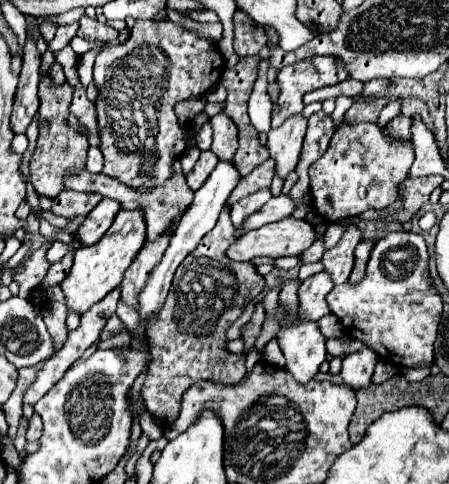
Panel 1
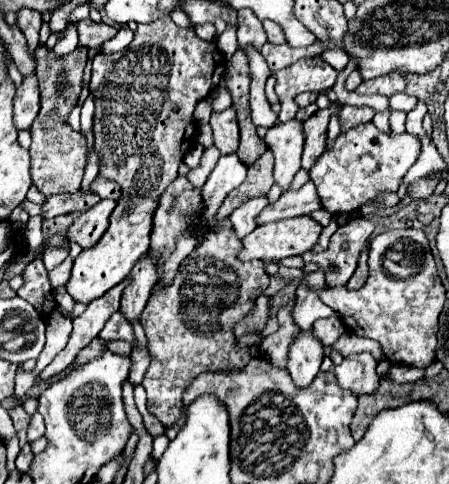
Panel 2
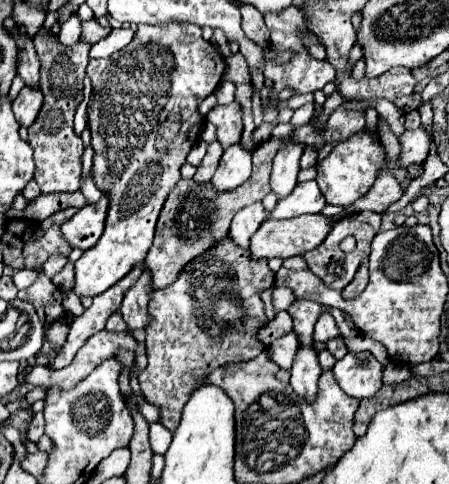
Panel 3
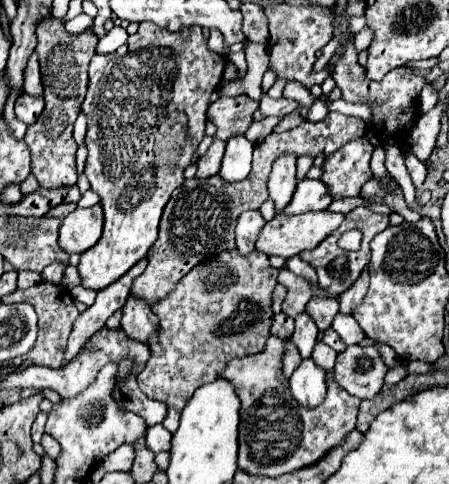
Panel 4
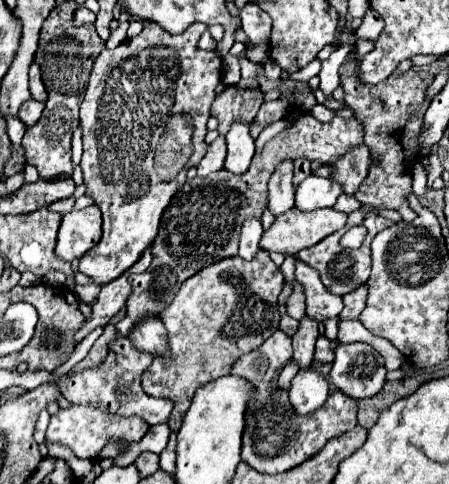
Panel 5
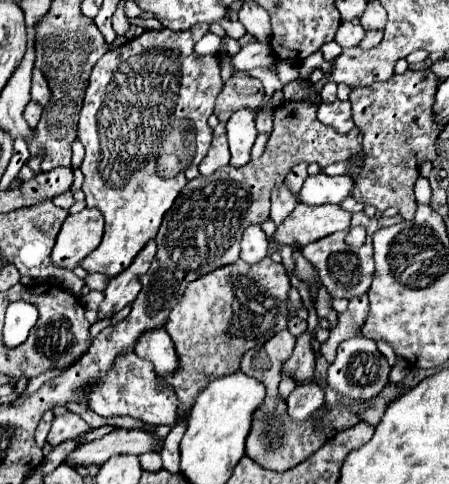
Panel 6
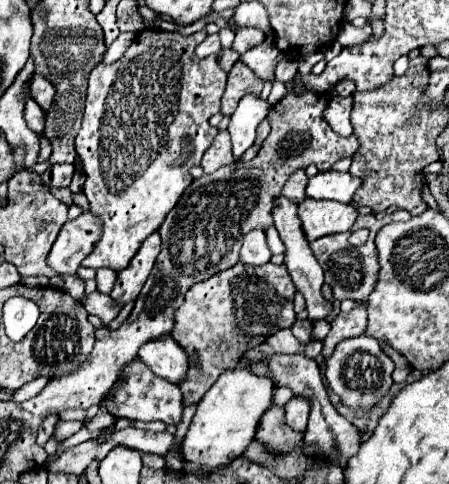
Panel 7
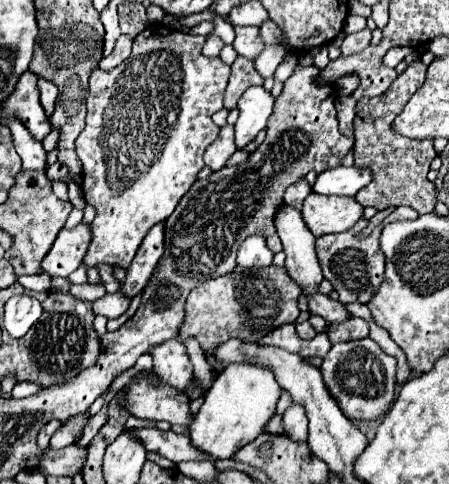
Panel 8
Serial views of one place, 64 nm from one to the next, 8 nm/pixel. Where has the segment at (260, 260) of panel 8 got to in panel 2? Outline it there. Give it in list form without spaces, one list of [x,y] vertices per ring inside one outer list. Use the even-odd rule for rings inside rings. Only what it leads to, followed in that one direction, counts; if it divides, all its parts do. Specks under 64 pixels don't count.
[[[260,196],[260,198],[252,198],[252,200],[244,202],[240,208],[236,208],[236,212],[232,212],[230,222],[232,222],[232,228],[240,240],[244,236],[248,236],[258,226],[256,218],[264,210],[266,204],[268,204],[266,196]]]

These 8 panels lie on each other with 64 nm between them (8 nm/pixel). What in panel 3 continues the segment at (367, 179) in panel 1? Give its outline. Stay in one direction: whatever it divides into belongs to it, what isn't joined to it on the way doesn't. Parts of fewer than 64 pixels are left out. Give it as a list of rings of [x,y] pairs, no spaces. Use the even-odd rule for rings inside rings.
[[[420,126],[416,130],[406,130],[400,136],[400,144],[402,144],[402,158],[400,164],[406,168],[412,162],[424,162],[430,146],[432,146],[432,138],[426,134],[426,128]],[[364,130],[364,132],[344,140],[344,144],[338,144],[320,164],[316,164],[316,168],[318,168],[316,182],[322,190],[322,194],[326,196],[328,204],[350,206],[354,200],[358,200],[360,196],[364,196],[370,190],[380,166],[386,166],[384,148],[382,148],[378,136],[372,136],[372,134],[368,134],[368,130]]]

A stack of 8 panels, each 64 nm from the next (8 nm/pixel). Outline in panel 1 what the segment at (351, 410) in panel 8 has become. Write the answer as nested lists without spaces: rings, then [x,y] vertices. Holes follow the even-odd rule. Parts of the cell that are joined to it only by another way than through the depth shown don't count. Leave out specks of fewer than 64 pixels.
[[[368,348],[354,352],[354,354],[348,354],[342,360],[340,378],[344,380],[346,386],[350,386],[354,390],[368,388],[372,384],[372,372],[374,372],[376,362],[378,362],[378,354]]]

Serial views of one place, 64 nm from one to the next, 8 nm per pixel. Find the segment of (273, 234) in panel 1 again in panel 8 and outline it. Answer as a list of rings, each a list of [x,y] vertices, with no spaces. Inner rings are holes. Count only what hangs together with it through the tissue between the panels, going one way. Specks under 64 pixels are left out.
[[[312,192],[304,200],[302,218],[314,236],[344,232],[364,216],[364,206],[354,196],[324,196]]]

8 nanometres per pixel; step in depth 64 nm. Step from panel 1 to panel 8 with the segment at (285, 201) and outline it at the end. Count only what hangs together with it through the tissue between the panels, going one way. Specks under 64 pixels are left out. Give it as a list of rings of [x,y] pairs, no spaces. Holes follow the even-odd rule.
[[[336,166],[322,174],[318,174],[318,180],[314,184],[314,192],[318,194],[334,194],[334,196],[354,196],[360,188],[372,182],[372,170],[370,168],[346,168]]]

